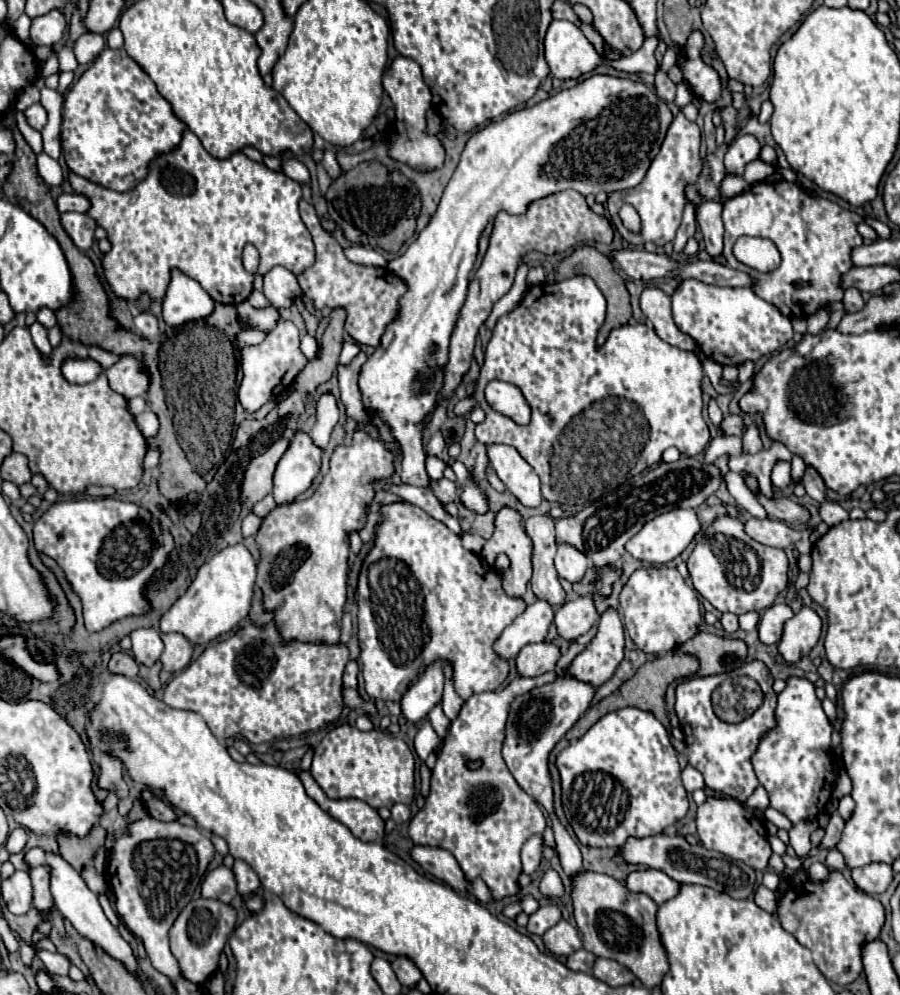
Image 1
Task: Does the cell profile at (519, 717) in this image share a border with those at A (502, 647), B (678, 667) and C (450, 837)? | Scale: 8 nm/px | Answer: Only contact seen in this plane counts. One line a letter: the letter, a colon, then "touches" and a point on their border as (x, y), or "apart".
A: apart
B: touches (576, 721)
C: touches (504, 759)

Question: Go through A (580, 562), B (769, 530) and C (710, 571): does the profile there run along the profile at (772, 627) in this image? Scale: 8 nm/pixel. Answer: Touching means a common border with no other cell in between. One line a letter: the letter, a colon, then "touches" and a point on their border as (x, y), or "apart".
A: apart
B: apart
C: touches (768, 607)

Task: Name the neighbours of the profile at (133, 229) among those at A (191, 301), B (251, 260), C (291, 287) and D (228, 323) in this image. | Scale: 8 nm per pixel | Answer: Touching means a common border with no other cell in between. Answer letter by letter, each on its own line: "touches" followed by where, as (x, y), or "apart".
A: touches (190, 278)
B: touches (259, 258)
C: touches (282, 266)
D: touches (226, 303)

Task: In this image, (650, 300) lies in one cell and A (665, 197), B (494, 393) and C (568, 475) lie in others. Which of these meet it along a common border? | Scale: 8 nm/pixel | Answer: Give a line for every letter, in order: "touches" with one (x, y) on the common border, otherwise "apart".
A: apart
B: apart
C: touches (666, 341)

